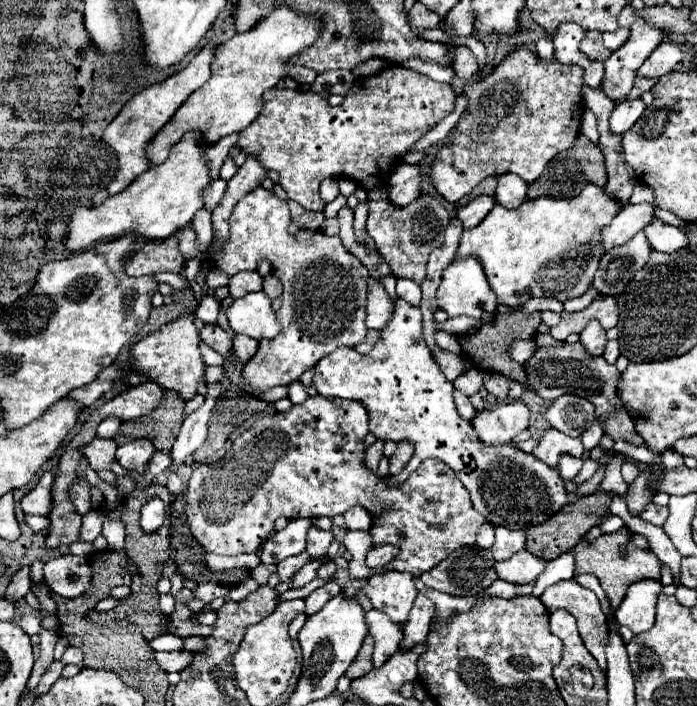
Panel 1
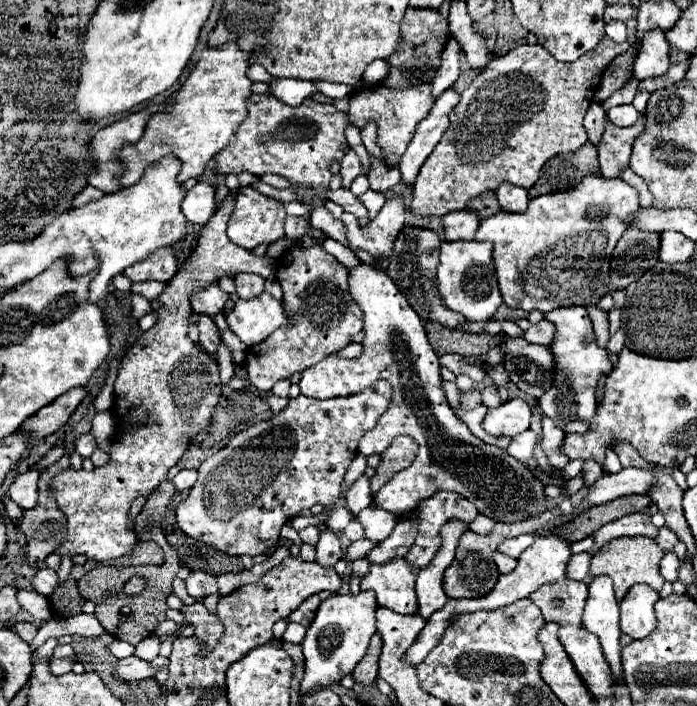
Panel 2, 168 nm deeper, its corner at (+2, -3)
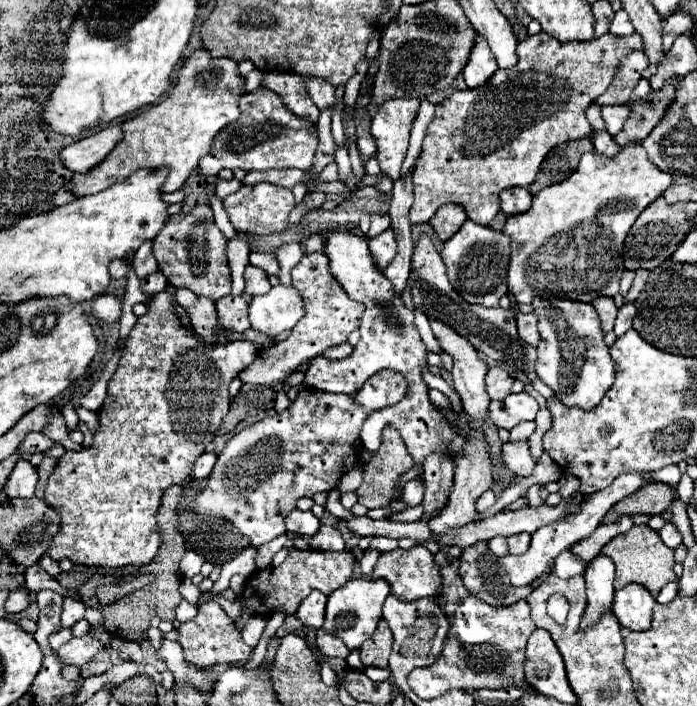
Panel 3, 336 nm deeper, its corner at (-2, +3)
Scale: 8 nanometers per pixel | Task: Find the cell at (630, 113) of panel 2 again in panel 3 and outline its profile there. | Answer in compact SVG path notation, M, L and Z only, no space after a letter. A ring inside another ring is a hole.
M602 106L602 120L610 136L616 136L622 130L622 124L626 122L628 116L630 116L628 106Z

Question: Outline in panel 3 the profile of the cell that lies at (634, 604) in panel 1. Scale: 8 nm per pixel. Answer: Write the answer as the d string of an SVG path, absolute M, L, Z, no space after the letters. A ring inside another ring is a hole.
M626 584L624 588L616 590L612 612L622 626L630 630L648 630L654 604L656 600L644 586Z

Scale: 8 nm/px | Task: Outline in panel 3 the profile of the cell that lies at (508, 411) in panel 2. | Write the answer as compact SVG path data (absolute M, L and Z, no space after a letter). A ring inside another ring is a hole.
M510 394L504 400L492 400L490 402L490 420L498 428L512 430L518 422L524 420L534 420L538 412L538 402L528 394Z

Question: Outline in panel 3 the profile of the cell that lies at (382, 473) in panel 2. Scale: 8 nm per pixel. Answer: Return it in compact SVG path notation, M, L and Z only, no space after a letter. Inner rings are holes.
M386 428L382 432L382 444L378 452L372 452L372 458L364 464L364 482L362 486L356 490L358 502L364 504L366 508L384 508L388 506L394 498L400 498L402 492L396 490L398 488L398 480L400 476L410 470L414 466L414 460L410 458L406 444L402 442L402 436L394 430L394 428Z

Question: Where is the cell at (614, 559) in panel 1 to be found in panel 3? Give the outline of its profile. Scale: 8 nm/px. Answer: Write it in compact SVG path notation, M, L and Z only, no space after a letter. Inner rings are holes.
M634 526L630 532L612 538L602 548L602 554L610 556L614 560L614 564L616 564L616 580L614 580L616 588L622 588L622 586L626 586L630 582L636 582L636 584L646 586L650 590L650 594L656 598L664 584L678 580L674 570L672 570L674 550L664 546L658 532L654 532L650 526Z

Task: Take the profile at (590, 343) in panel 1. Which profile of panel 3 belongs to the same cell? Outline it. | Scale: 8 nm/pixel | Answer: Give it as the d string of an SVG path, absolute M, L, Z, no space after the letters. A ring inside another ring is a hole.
M604 296L604 298L596 298L592 304L602 320L602 330L610 332L614 328L614 320L616 320L616 312L618 312L618 308L614 306L614 300Z

